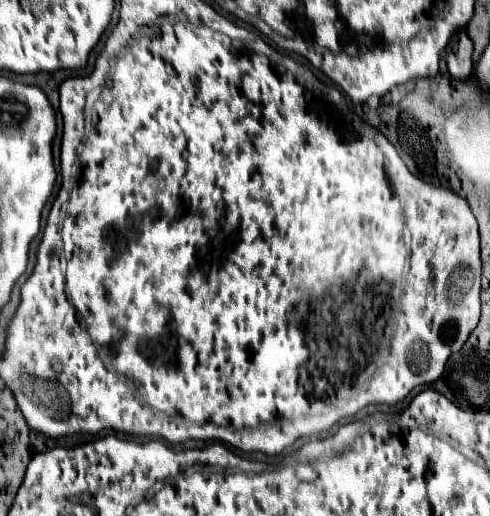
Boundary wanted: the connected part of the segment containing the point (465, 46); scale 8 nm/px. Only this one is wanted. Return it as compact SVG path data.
M461 31L457 35L457 41L453 41L447 51L447 69L453 79L465 81L471 75L471 71L473 71L471 53L473 53L473 43L467 37L467 33Z

